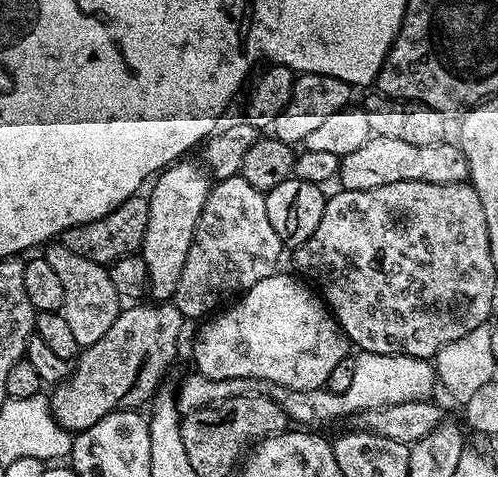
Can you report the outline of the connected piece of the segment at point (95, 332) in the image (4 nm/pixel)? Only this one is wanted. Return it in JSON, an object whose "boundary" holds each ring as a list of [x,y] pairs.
{"boundary":[[[60,242],[50,243],[44,249],[43,259],[51,266],[51,270],[55,270],[63,285],[63,306],[60,312],[67,318],[75,342],[79,342],[82,350],[99,342],[99,338],[107,334],[111,322],[115,322],[123,307],[122,297],[118,296],[109,277],[109,268],[104,264],[91,262],[91,258],[83,258],[83,254],[74,254]]]}

